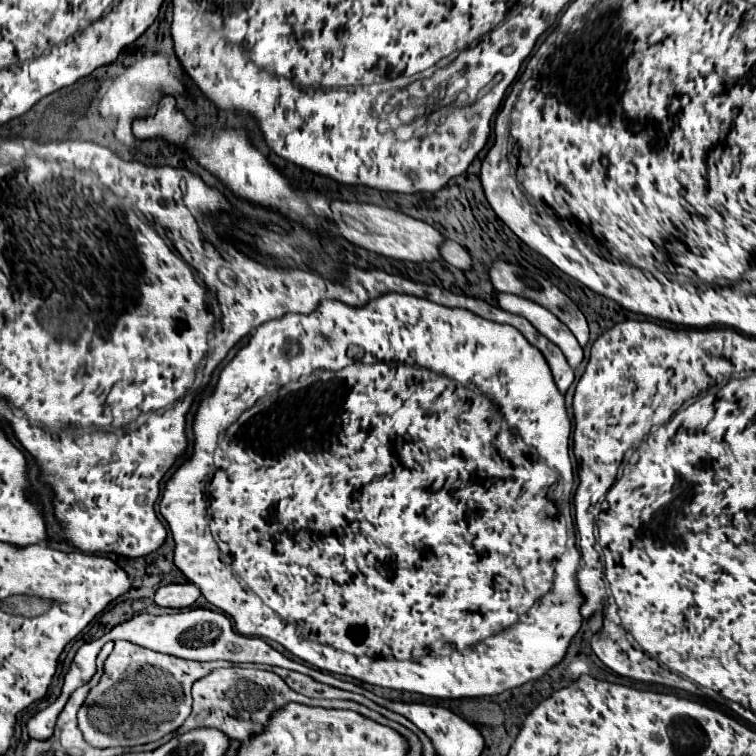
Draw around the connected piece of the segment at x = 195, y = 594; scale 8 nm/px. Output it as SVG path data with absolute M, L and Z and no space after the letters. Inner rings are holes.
M169 584L157 590L155 594L155 604L163 606L163 608L175 608L175 610L183 610L189 608L197 602L197 598L201 596L201 590L195 584Z

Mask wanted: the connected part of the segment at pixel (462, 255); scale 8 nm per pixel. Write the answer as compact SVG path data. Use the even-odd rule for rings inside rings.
M445 240L445 244L441 246L441 256L443 256L443 260L447 260L451 266L455 266L459 270L471 270L473 268L471 254L461 244L457 244L453 240Z

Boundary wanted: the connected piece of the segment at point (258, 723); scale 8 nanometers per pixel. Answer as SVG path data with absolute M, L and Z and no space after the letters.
M239 666L213 670L209 676L201 678L193 686L193 712L179 728L179 732L189 732L195 728L219 728L231 740L249 740L251 734L261 732L267 718L287 702L299 702L307 706L317 706L317 700L311 700L303 694L291 690L285 680L267 670L247 670Z

